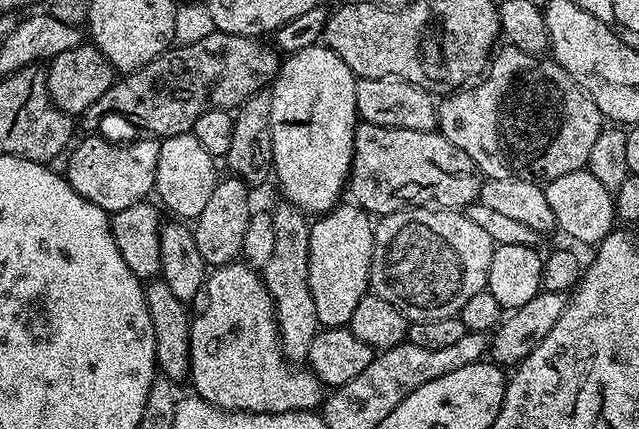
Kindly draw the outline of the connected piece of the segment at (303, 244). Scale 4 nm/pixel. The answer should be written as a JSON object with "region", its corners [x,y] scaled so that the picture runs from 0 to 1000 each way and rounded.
{"region":[[[437,471],[432,485],[423,487],[427,508],[429,571],[421,611],[408,627],[412,664],[421,676],[424,702],[430,706],[430,746],[437,755],[437,797],[443,807],[443,825],[457,844],[479,841],[484,825],[484,797],[501,774],[502,758],[496,741],[496,713],[490,713],[490,685],[484,676],[484,545],[487,522],[482,506],[460,476]]]}

